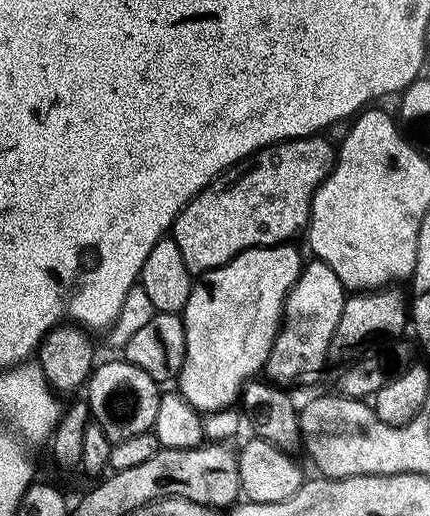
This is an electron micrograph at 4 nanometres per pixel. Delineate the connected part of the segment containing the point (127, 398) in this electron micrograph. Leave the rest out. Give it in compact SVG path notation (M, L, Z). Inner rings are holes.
M123 358L108 360L105 364L97 363L92 369L92 375L88 377L88 410L94 423L102 426L106 438L117 444L126 438L134 438L134 434L155 429L161 391L161 385L138 366Z

